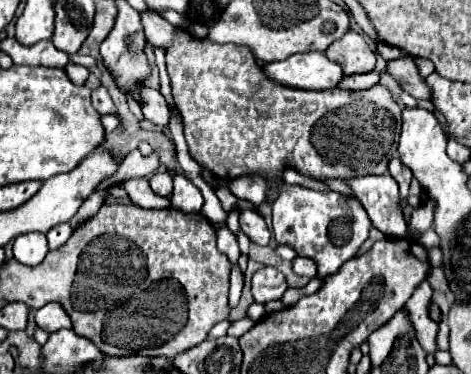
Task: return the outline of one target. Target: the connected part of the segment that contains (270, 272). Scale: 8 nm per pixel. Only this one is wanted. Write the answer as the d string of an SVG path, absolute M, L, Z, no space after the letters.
M263 267L259 269L251 279L251 293L257 303L269 303L277 301L285 293L285 277L275 267Z

